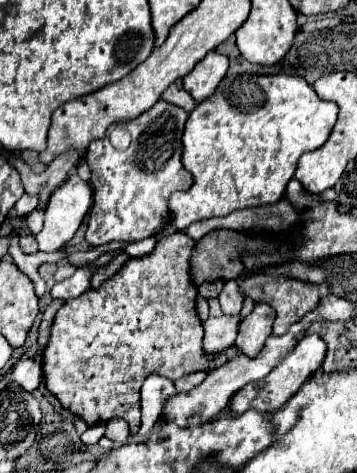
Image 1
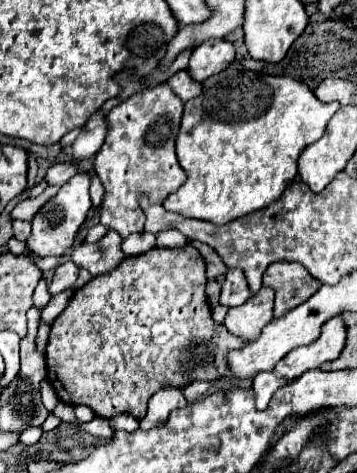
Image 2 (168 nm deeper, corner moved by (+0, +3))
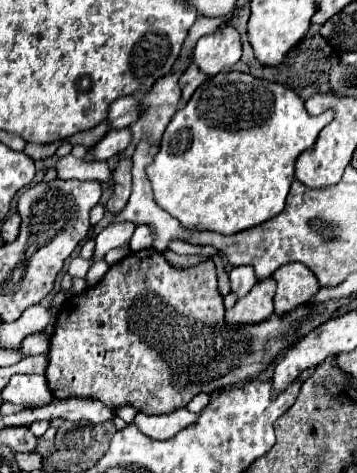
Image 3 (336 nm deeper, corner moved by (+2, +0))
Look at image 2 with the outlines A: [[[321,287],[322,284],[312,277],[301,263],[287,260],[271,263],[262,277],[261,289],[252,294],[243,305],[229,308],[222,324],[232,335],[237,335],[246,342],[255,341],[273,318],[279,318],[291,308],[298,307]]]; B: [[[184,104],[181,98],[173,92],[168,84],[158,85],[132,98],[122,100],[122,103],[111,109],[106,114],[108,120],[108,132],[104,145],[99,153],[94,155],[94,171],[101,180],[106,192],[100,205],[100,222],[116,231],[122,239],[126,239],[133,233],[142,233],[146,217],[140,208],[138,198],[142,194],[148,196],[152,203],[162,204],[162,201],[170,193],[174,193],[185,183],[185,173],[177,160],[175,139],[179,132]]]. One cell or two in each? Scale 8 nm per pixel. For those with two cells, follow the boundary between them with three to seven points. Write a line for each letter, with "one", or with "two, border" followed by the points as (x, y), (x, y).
A: two, border (262, 286), (268, 286), (274, 292), (274, 317)
B: one

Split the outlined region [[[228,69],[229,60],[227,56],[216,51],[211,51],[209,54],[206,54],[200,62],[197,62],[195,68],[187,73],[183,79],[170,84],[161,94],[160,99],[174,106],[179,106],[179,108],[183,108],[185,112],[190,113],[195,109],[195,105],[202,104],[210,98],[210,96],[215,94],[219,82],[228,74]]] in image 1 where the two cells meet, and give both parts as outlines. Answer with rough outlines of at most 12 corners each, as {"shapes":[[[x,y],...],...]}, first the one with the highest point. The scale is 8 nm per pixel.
{"shapes":[[[206,54],[182,81],[196,105],[228,74],[227,56]],[[181,80],[170,84],[160,99],[183,108],[187,113],[196,105],[183,89]]]}

